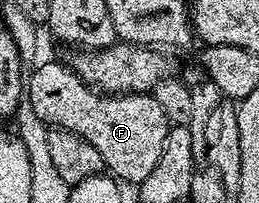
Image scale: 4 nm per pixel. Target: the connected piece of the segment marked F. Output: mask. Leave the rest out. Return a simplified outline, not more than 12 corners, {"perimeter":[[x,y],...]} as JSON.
{"perimeter":[[71,66],[27,76],[49,128],[102,153],[125,184],[146,181],[170,124],[155,94],[105,95]]}

